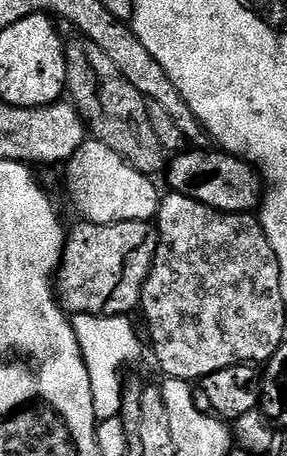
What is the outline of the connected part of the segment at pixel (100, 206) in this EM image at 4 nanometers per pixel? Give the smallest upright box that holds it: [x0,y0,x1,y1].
[64,138,159,224]

